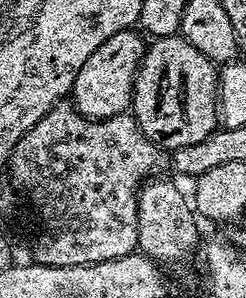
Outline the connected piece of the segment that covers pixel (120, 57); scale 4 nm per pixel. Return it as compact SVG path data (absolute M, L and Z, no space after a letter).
M135 28L123 29L118 35L112 35L102 43L102 47L98 47L98 51L94 51L94 55L90 55L90 59L86 59L86 63L82 63L82 71L78 71L72 84L71 104L89 121L105 121L119 113L129 112L136 72L145 48L145 38Z

